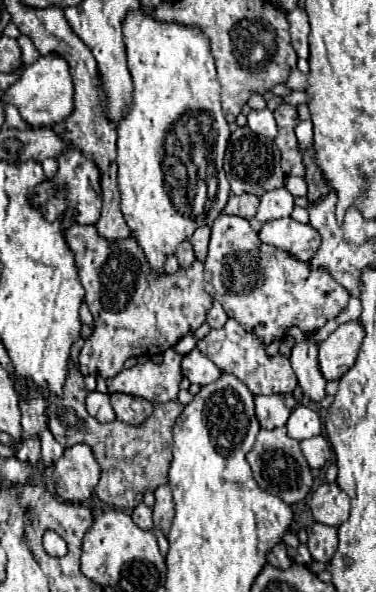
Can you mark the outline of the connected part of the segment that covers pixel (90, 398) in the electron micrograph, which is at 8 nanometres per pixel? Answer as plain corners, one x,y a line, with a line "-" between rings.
91,391
87,393
87,411
101,423
107,423
107,421
113,421
115,419
115,411
109,403
109,395
107,393
99,393
99,391

